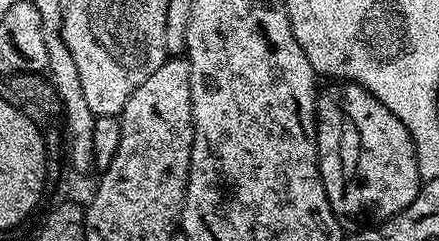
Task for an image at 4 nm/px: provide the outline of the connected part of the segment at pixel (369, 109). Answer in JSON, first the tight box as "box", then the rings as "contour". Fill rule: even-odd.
{"box":[317,81,417,221],"contour":[[[337,81],[318,94],[317,165],[321,169],[321,180],[331,209],[342,221],[384,221],[407,209],[407,205],[411,205],[417,196],[417,149],[413,146],[411,133],[407,133],[403,121],[399,121],[399,117],[395,117],[395,113],[391,113],[383,101],[379,101],[358,83]]]}

